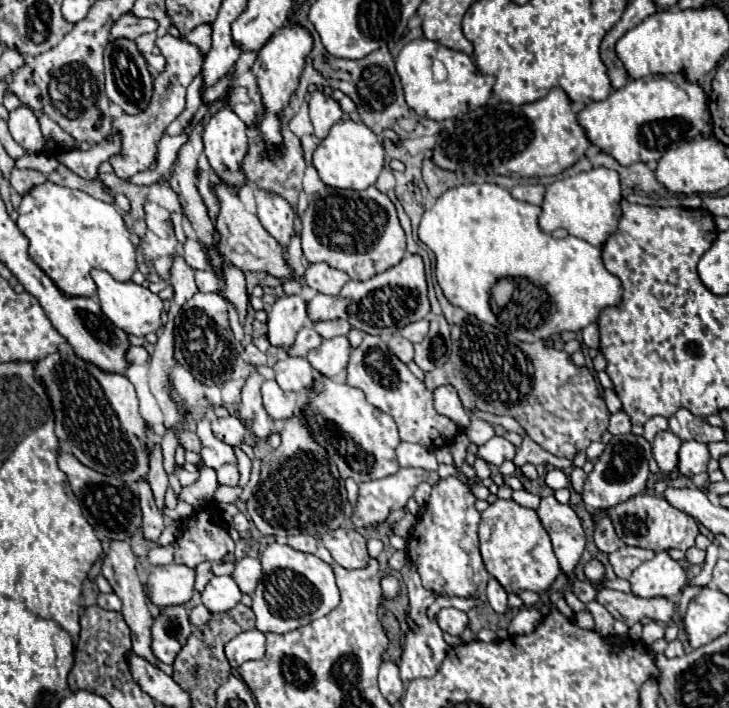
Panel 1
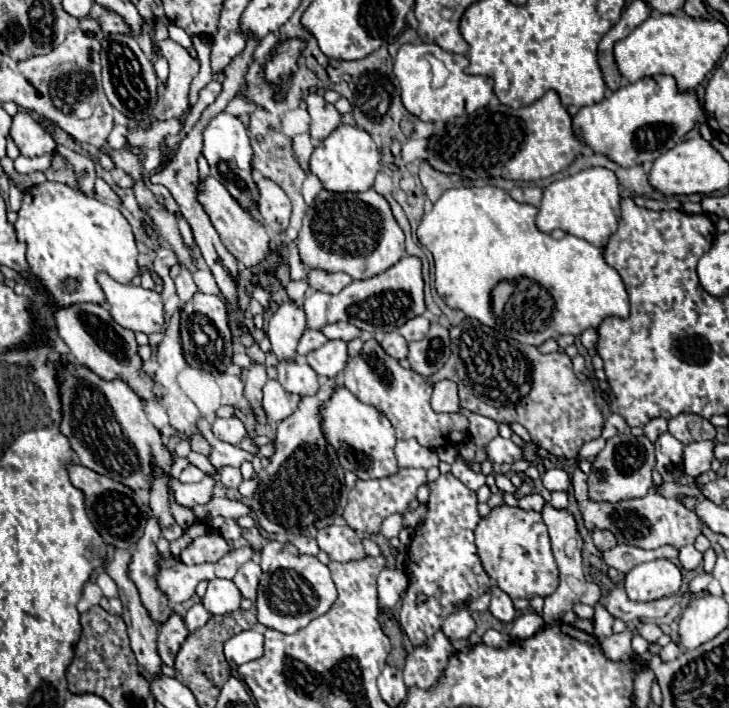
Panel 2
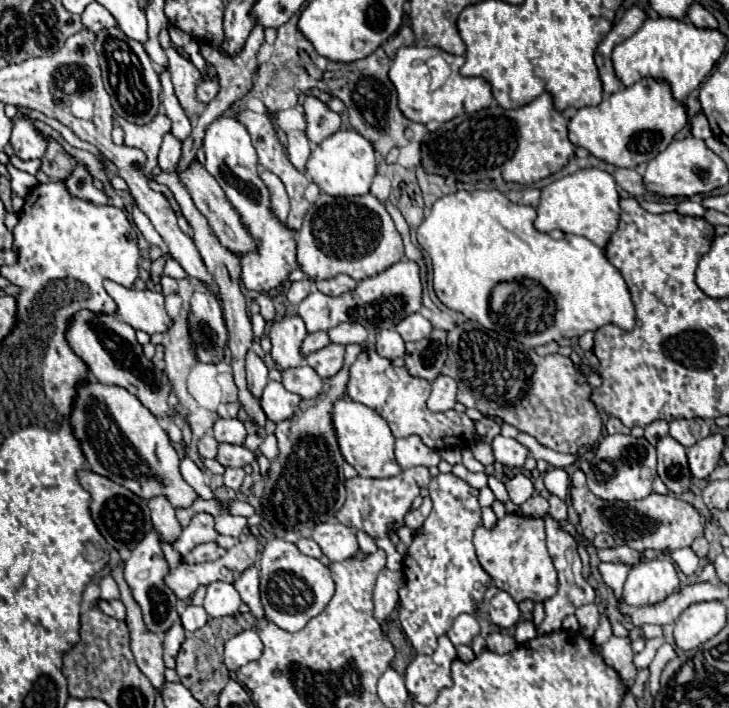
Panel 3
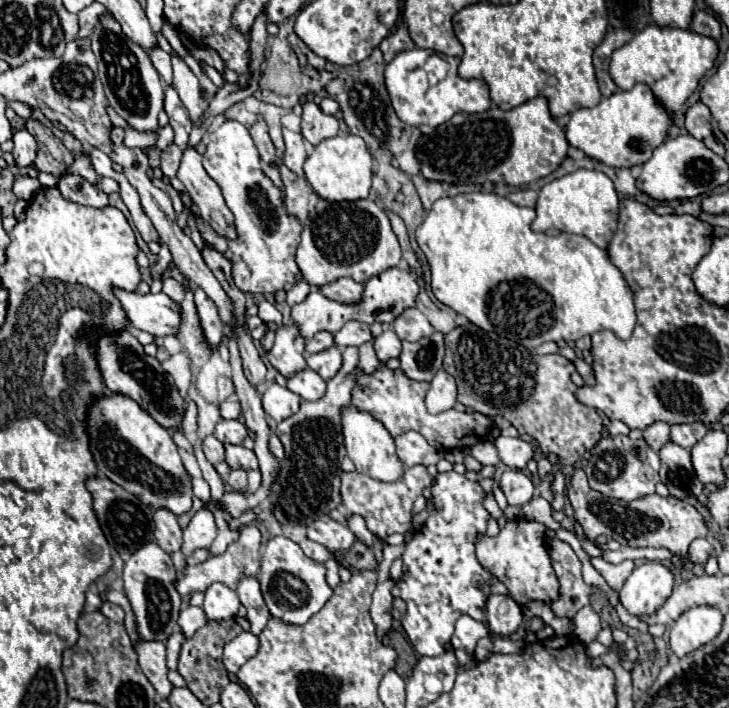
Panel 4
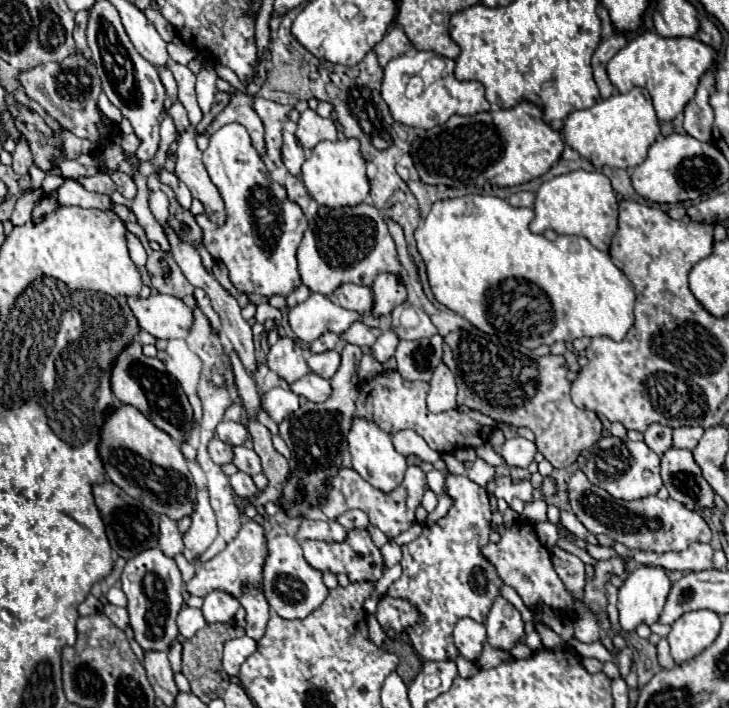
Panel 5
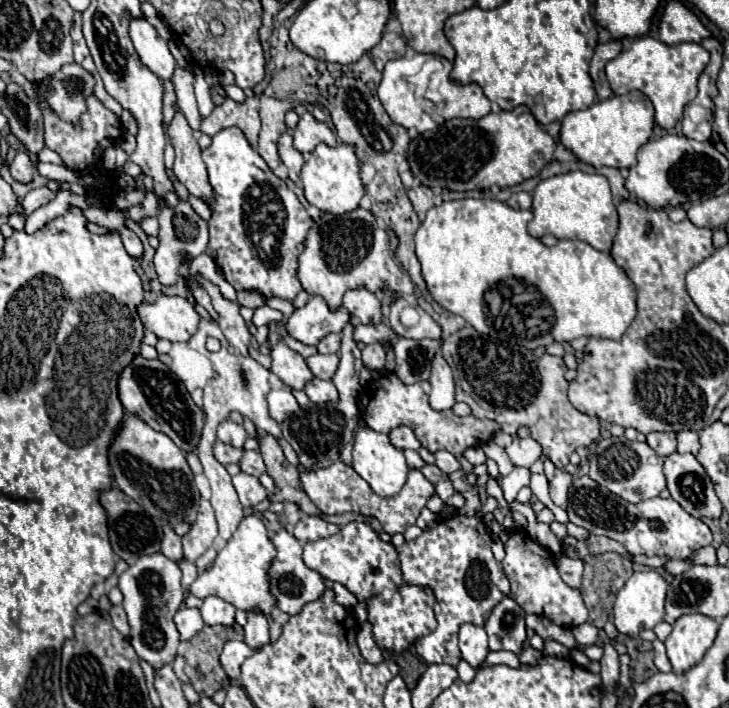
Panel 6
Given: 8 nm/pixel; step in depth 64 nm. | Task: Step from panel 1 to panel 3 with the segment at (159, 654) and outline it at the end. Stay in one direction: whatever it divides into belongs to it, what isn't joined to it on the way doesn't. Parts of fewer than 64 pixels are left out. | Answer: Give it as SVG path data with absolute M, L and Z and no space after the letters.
M176 622L166 634L164 634L164 662L166 668L176 666L176 654L184 642L184 628L180 622Z

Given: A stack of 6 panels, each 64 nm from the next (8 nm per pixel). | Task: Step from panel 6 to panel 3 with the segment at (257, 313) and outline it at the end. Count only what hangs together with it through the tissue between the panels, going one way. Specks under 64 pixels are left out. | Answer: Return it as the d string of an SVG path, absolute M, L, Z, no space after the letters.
M258 294L256 302L258 302L258 306L260 306L260 314L262 314L262 318L264 318L266 322L272 322L274 316L276 316L276 310L274 310L272 300L270 300L268 296L264 296L264 294Z

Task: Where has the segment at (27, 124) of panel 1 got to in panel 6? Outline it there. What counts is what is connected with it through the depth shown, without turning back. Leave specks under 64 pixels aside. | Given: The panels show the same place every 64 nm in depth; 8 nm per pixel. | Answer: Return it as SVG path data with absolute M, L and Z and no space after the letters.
M26 152L16 154L14 162L10 164L10 174L20 184L30 184L34 180L34 166L32 166L30 158L26 156Z

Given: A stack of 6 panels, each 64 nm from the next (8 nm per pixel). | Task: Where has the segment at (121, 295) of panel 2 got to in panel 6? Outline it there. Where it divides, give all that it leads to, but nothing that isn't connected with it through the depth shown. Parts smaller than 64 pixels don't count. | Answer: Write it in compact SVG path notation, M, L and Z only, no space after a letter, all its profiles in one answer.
M160 296L154 304L142 302L138 314L148 330L170 342L188 342L200 322L194 306L180 296Z

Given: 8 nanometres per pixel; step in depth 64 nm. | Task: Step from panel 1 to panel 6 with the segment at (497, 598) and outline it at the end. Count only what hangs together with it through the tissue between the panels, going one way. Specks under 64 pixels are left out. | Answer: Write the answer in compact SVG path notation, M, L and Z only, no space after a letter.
M504 598L500 604L496 604L484 624L492 652L510 650L516 656L522 652L524 642L528 638L524 616L526 612L512 598Z

